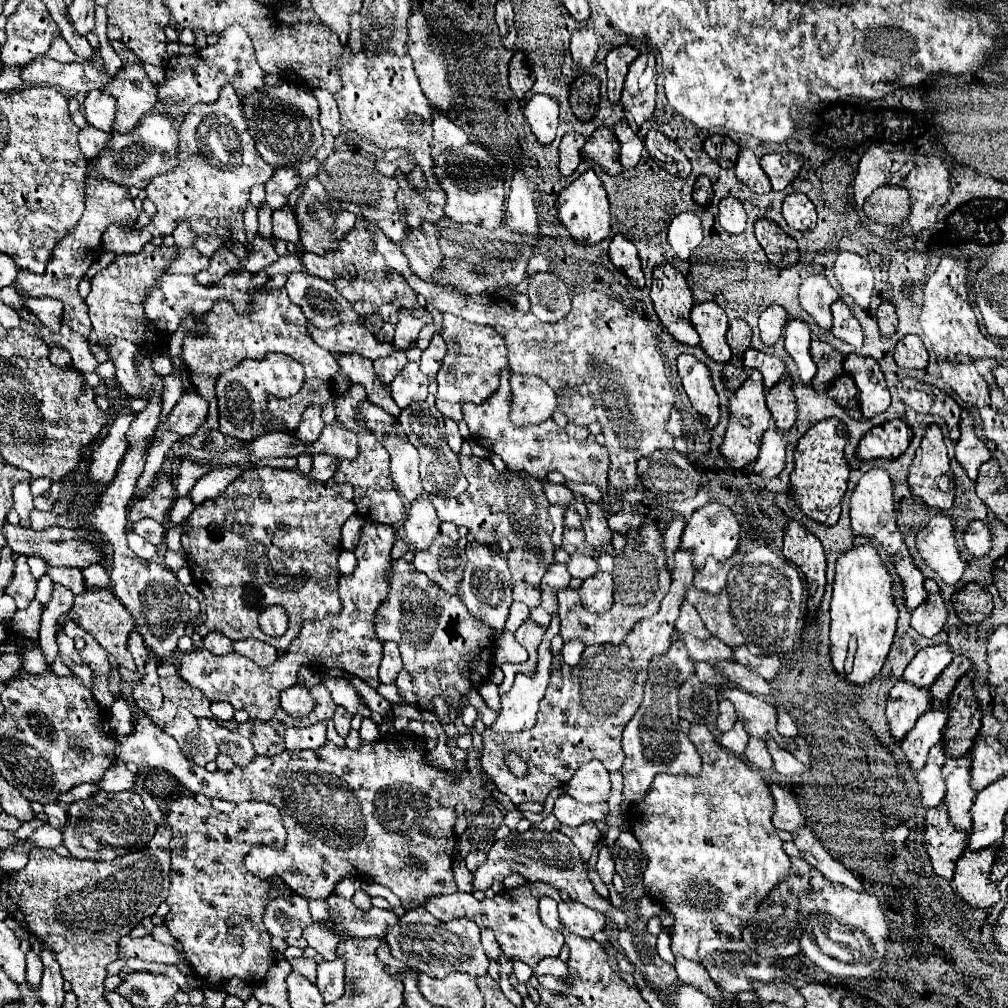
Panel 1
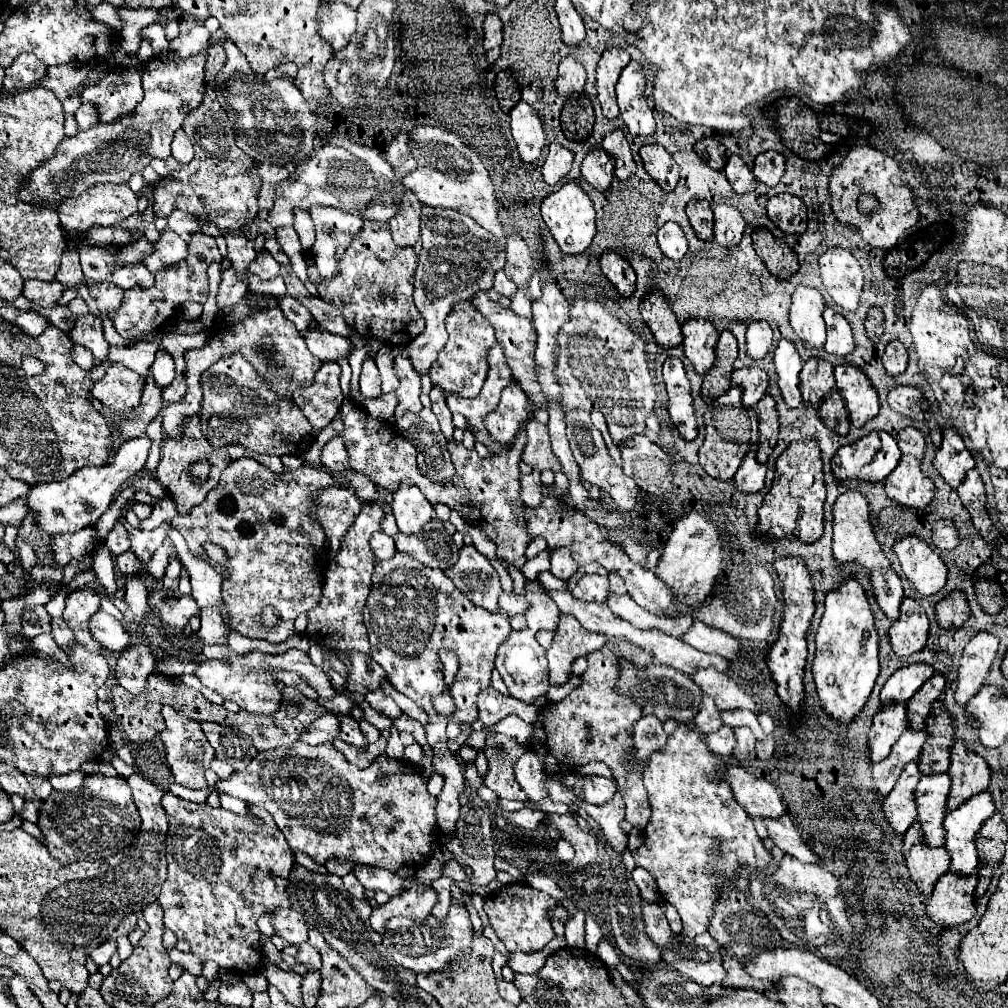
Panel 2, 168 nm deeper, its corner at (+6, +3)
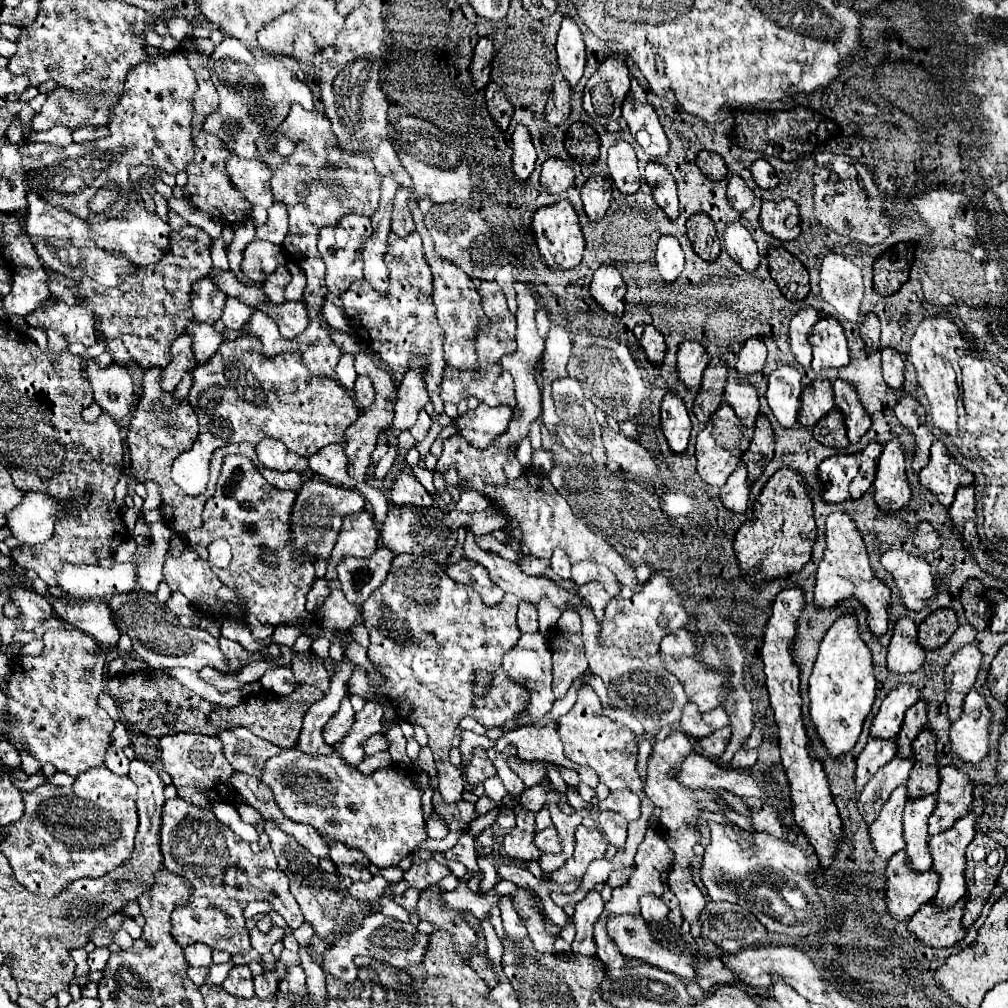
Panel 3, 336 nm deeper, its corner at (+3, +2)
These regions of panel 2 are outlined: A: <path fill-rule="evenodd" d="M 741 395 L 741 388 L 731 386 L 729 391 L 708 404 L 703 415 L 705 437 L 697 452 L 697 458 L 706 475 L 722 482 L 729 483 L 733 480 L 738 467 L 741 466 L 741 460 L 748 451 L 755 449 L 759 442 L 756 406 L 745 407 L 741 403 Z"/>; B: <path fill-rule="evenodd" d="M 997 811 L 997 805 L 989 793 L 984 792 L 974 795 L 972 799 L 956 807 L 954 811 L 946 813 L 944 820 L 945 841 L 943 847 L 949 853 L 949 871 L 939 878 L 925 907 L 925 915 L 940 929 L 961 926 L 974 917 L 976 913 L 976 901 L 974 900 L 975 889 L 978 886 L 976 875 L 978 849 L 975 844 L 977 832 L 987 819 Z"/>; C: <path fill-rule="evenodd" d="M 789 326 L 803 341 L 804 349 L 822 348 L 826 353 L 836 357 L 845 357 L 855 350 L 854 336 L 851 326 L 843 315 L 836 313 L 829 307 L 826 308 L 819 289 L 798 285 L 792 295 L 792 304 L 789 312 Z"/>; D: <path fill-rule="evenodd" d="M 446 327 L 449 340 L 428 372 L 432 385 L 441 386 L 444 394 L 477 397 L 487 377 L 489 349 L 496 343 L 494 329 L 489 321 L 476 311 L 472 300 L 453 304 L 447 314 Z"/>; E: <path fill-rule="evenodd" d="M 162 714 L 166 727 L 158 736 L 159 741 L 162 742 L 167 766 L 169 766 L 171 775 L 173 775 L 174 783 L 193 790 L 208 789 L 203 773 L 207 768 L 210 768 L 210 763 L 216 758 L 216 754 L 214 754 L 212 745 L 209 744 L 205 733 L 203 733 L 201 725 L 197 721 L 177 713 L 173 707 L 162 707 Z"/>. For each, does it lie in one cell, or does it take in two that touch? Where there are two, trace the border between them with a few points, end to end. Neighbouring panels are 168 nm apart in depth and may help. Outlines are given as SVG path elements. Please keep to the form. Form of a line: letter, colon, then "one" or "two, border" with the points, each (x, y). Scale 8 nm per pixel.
A: one
B: two, border (949, 871), (951, 870), (961, 876), (967, 876), (975, 872)
C: two, border (826, 308), (822, 312), (825, 324), (825, 339), (822, 348)
D: one
E: one

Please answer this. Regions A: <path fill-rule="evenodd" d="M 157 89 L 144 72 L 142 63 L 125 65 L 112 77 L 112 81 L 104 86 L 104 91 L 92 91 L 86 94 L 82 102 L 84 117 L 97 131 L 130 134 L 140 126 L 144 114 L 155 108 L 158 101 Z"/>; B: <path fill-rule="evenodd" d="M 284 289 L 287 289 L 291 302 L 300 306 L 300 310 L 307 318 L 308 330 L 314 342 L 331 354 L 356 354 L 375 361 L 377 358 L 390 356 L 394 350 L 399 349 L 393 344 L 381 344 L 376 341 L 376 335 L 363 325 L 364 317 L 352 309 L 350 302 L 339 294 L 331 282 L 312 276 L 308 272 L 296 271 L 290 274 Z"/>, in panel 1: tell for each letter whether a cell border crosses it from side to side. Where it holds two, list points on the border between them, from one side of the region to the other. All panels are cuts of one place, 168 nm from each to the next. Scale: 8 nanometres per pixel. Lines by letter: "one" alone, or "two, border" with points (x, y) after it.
A: two, border (103, 92), (108, 92), (115, 100), (113, 130)
B: two, border (362, 324), (345, 322), (328, 329), (318, 329), (313, 325), (308, 325)

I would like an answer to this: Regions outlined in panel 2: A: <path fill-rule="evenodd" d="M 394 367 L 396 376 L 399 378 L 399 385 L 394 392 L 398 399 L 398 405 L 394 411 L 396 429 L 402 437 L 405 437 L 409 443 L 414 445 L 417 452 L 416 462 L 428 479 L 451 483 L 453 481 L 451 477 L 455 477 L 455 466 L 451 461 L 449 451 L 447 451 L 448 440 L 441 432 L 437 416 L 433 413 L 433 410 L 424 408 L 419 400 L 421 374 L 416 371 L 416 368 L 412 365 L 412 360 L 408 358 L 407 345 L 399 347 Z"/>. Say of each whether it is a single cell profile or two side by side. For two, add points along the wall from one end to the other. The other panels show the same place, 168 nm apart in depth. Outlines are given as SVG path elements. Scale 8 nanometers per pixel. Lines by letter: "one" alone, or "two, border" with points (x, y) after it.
A: two, border (423, 407), (419, 412), (407, 410), (395, 418)

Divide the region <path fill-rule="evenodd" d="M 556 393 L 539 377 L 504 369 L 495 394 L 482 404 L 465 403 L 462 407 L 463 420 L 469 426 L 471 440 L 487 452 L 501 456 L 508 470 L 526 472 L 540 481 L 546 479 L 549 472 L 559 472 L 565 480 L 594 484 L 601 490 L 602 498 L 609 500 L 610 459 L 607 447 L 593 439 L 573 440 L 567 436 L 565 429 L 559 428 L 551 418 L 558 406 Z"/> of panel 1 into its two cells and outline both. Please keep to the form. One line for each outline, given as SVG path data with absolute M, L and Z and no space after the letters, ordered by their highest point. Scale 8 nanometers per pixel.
M510 369L500 374L500 385L495 394L482 404L465 403L462 407L463 420L467 422L471 432L471 440L487 450L501 456L506 468L513 472L526 472L537 480L546 479L549 472L563 474L565 480L588 482L601 490L602 498L611 498L608 485L608 469L610 459L607 447L593 439L581 442L573 440L559 428L553 418L537 423L537 425L517 426L511 421L510 411L512 391L510 391Z
M510 371L511 421L517 426L537 425L551 418L558 403L556 391L543 379Z

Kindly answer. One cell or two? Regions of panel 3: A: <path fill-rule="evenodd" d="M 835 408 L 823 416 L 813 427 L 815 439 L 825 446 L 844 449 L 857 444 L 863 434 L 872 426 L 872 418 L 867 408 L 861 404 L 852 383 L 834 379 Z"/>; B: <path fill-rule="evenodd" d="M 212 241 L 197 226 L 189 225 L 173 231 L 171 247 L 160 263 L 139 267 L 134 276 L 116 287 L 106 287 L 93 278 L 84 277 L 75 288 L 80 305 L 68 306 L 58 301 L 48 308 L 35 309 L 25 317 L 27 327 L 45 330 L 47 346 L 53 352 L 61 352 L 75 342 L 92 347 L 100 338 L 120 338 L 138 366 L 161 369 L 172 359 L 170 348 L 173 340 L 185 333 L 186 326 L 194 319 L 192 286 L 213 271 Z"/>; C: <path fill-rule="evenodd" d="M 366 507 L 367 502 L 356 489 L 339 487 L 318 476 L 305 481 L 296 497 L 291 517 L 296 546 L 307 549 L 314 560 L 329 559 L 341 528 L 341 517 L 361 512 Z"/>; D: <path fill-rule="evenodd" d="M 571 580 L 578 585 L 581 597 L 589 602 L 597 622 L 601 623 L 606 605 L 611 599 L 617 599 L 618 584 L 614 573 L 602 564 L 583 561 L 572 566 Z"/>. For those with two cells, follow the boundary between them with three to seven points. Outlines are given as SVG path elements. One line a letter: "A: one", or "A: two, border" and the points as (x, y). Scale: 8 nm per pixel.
A: two, border (835, 407), (842, 414), (846, 435), (851, 443)
B: two, border (80, 304), (83, 304), (94, 314), (100, 337)
C: one
D: two, border (578, 587), (586, 582), (597, 580), (611, 598)

